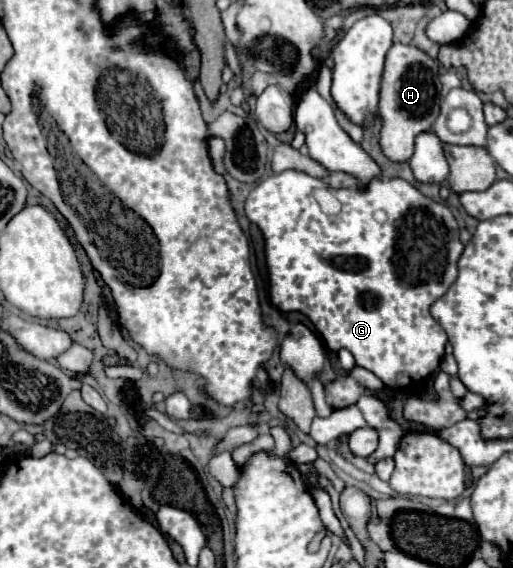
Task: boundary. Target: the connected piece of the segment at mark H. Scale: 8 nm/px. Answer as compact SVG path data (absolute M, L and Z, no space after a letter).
M395 43L387 57L385 57L385 69L381 77L381 89L379 89L379 105L377 115L381 119L381 131L379 131L379 145L387 159L395 163L405 163L413 155L413 143L415 137L423 131L429 131L439 115L439 63L431 59L427 53L413 45Z

